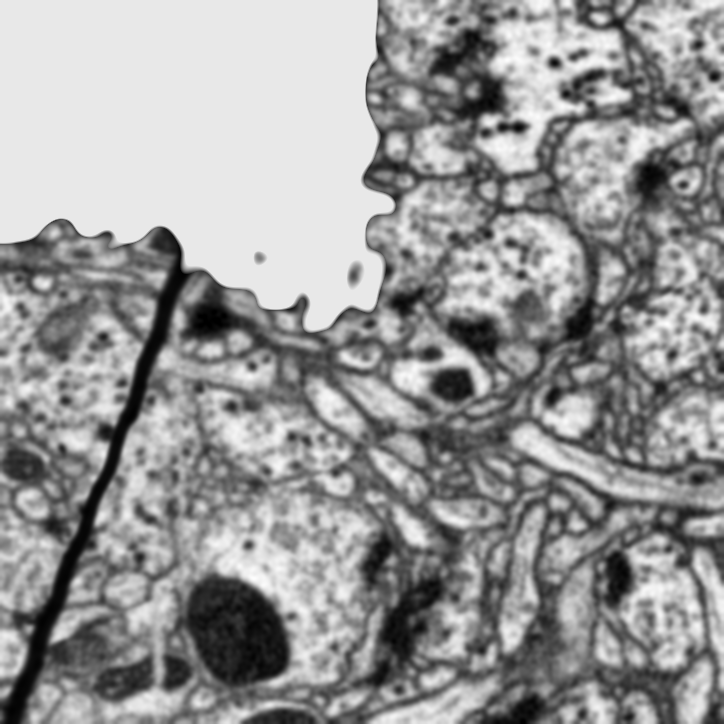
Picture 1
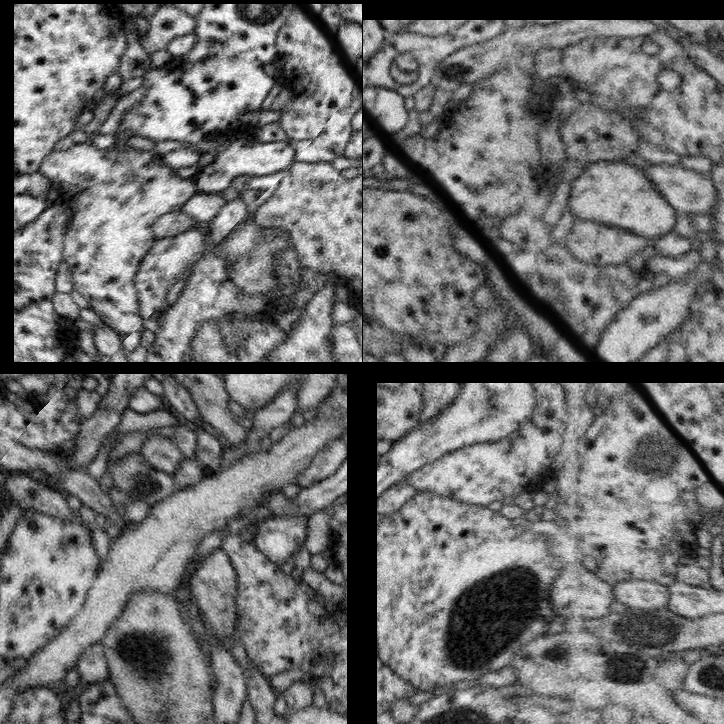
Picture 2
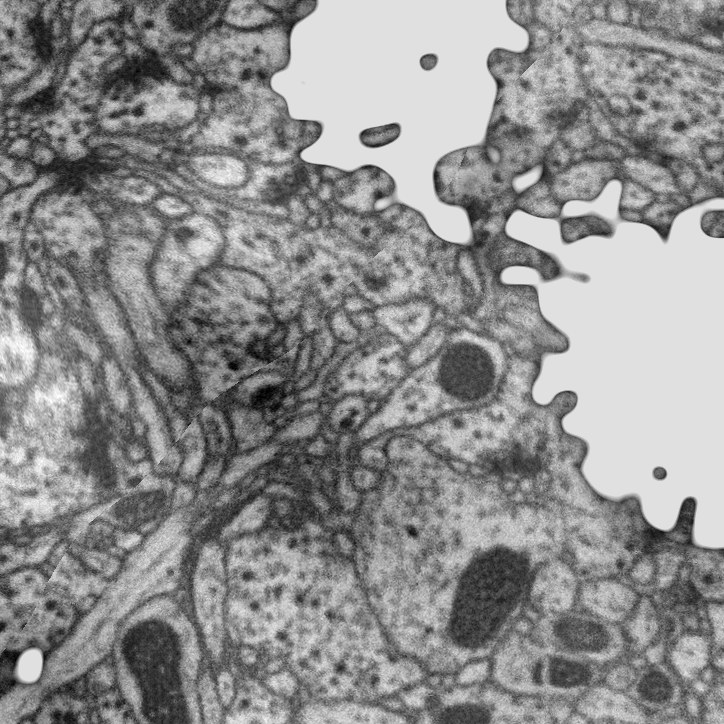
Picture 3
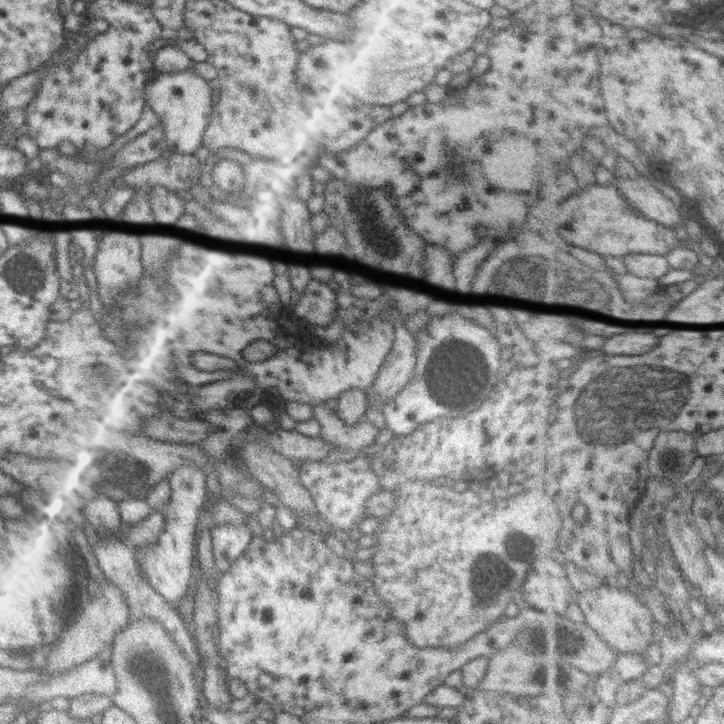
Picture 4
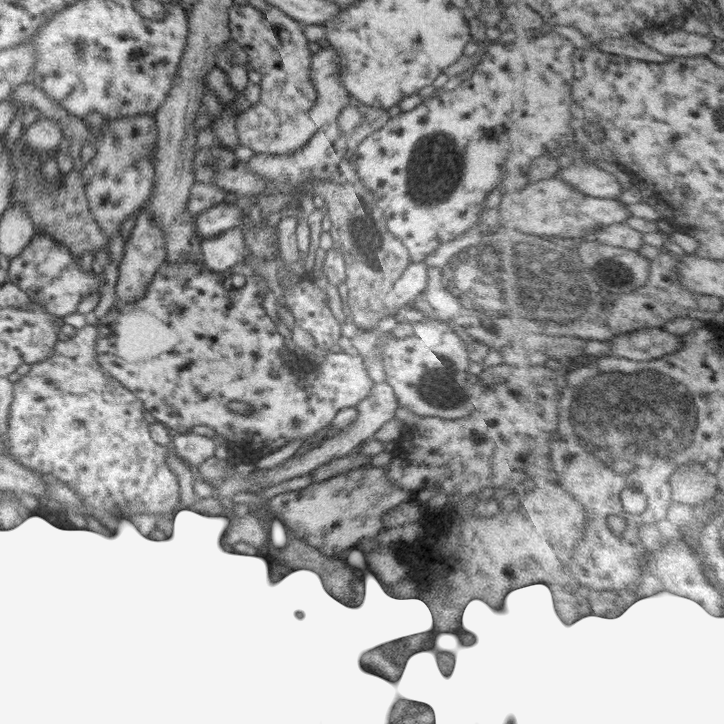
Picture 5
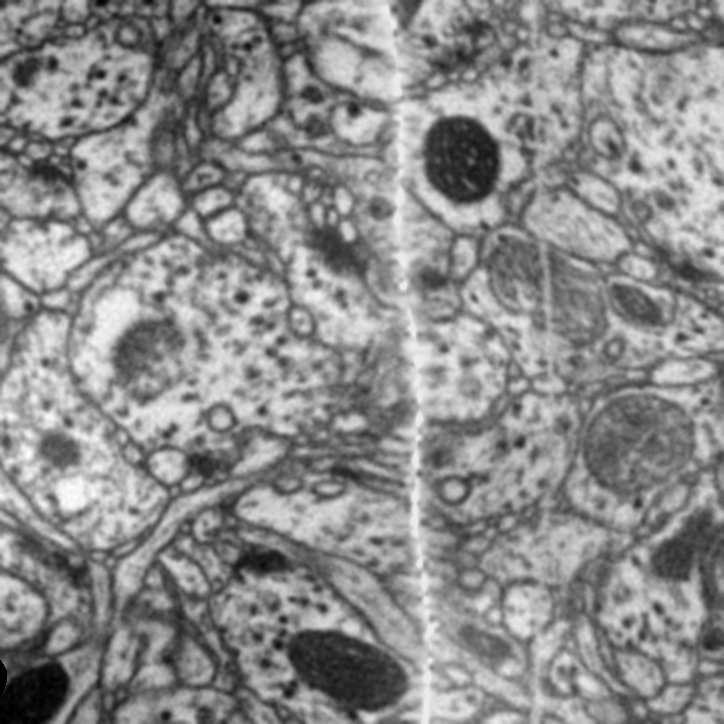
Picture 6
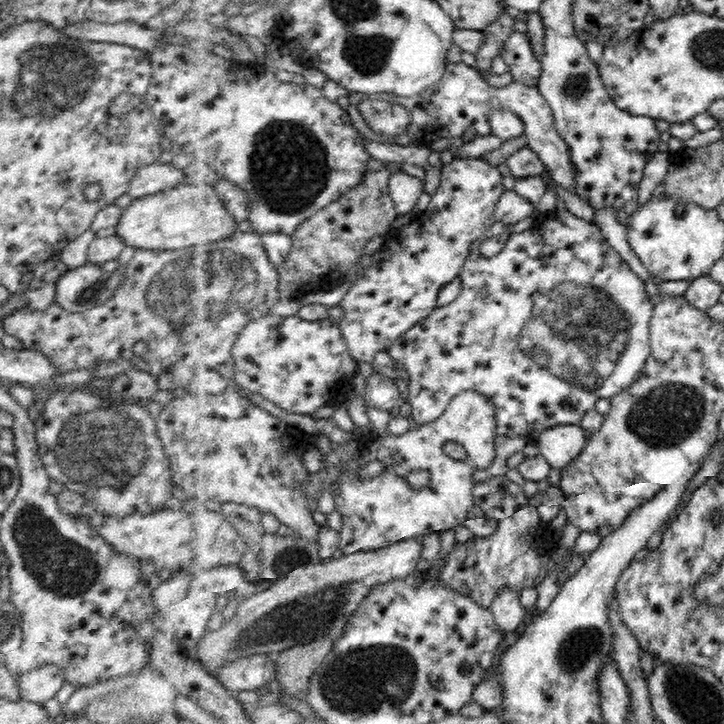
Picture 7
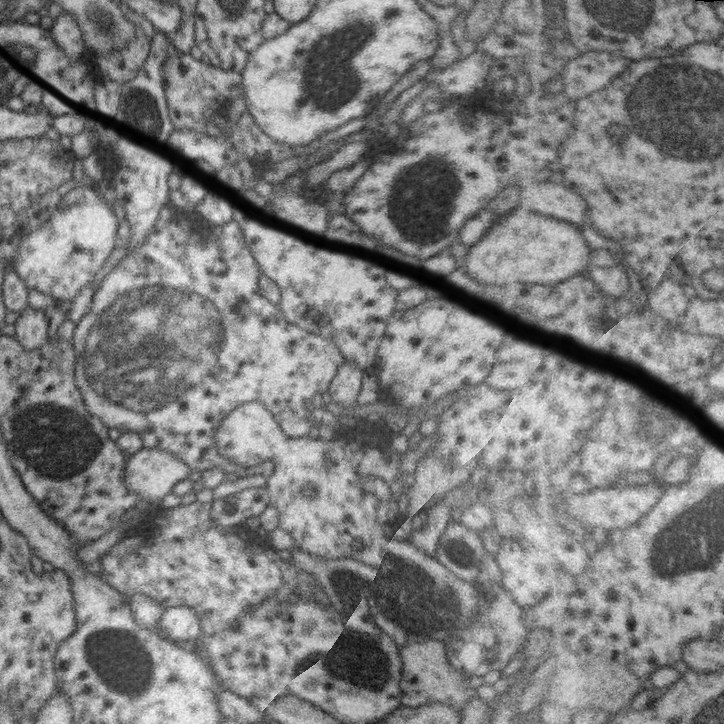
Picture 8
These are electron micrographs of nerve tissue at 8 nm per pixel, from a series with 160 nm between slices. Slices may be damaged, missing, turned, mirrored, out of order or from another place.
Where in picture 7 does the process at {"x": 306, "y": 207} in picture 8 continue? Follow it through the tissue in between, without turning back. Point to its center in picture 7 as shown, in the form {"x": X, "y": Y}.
{"x": 404, "y": 190}

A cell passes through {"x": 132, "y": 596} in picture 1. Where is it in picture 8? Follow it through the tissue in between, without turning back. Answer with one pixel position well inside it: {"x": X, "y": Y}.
{"x": 705, "y": 656}

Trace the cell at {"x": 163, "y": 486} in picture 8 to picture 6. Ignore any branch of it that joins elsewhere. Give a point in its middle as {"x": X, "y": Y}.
{"x": 170, "y": 468}

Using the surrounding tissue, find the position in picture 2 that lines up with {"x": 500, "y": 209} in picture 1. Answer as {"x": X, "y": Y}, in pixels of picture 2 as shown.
{"x": 221, "y": 226}

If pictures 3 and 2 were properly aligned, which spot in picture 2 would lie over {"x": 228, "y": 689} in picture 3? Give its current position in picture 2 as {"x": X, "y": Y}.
{"x": 252, "y": 719}

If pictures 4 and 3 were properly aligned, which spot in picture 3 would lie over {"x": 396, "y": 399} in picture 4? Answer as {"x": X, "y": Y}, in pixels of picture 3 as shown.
{"x": 406, "y": 391}

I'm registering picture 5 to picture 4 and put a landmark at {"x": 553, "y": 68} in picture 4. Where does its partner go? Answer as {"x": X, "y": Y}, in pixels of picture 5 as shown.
{"x": 529, "y": 77}

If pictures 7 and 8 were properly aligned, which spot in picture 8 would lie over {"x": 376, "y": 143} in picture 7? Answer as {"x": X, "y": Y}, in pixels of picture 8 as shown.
{"x": 332, "y": 176}

